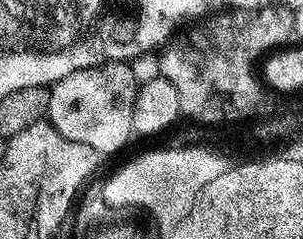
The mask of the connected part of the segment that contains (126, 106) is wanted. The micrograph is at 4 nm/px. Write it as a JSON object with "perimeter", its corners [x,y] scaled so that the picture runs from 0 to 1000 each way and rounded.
{"perimeter":[[[350,259],[314,285],[264,285],[248,310],[191,335],[185,351],[172,356],[162,389],[158,515],[172,519],[175,540],[208,577],[287,611],[323,644],[386,636],[422,594],[426,569],[442,565],[439,448],[455,364],[452,314],[439,305],[436,280],[413,259]]]}

